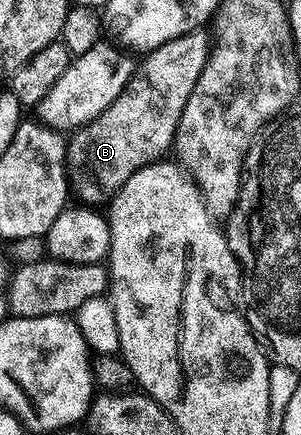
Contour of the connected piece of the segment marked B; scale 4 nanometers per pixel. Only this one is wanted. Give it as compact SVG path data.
M202 28L192 29L191 32L181 35L177 39L169 39L161 47L151 50L138 62L127 86L93 119L88 125L82 125L74 130L67 141L67 159L65 172L72 194L80 197L82 204L87 207L103 207L115 196L115 192L133 176L138 169L146 165L154 165L164 156L163 153L172 148L175 143L175 132L179 126L181 115L185 111L185 103L201 75L207 62L209 52L209 37Z

